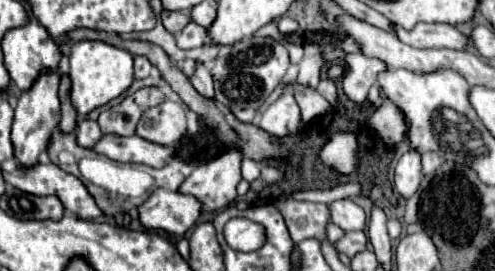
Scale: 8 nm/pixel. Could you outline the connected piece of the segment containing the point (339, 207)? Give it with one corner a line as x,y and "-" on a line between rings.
337,200
331,206
331,220
343,230
363,230
367,216
359,204
353,200

